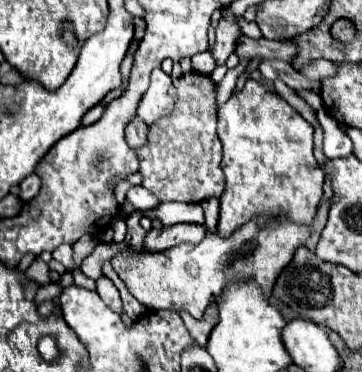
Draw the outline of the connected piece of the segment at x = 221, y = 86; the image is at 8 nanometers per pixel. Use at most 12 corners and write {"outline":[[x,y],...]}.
{"outline":[[249,59],[239,61],[217,83],[217,105],[231,97]]}

